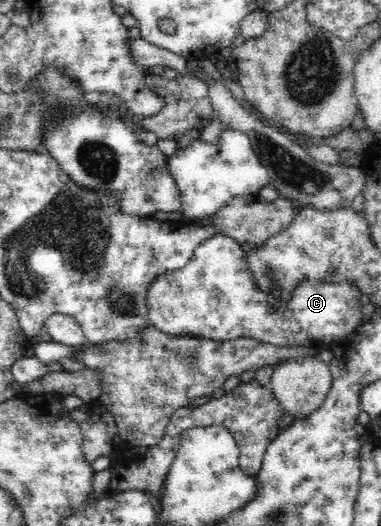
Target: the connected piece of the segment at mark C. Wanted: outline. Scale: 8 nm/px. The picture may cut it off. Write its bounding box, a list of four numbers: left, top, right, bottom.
[146,234,362,351]

